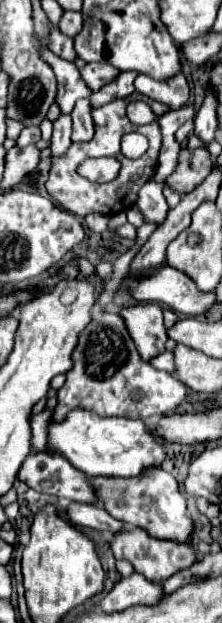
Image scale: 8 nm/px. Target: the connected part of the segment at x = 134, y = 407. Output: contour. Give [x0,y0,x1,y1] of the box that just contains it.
[52,313,186,421]

